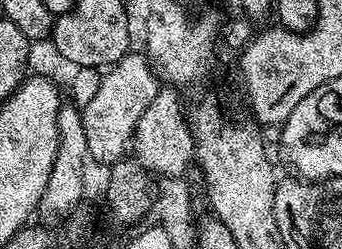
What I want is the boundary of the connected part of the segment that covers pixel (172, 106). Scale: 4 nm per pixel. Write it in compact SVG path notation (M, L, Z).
M176 89L160 90L154 101L150 101L146 113L142 113L132 135L130 151L136 162L153 176L160 175L164 179L183 176L183 171L188 166L191 168L194 163L192 128L186 111L184 115L184 103L180 100L180 95L181 92Z

